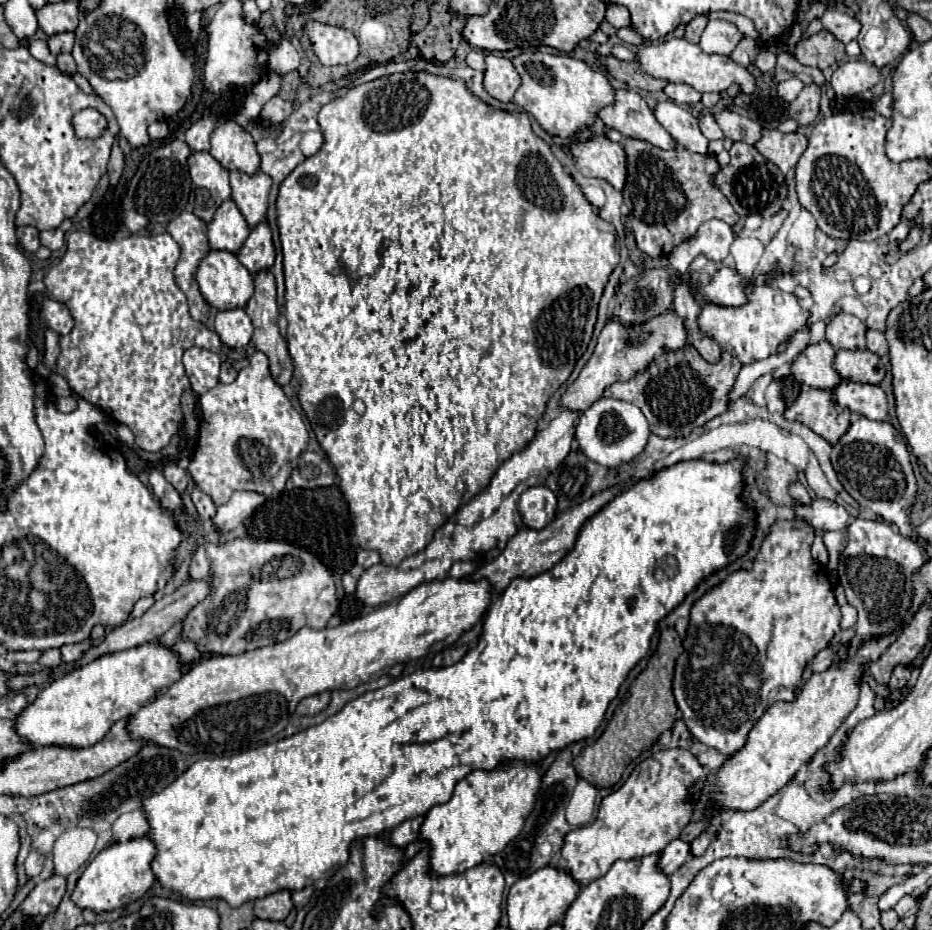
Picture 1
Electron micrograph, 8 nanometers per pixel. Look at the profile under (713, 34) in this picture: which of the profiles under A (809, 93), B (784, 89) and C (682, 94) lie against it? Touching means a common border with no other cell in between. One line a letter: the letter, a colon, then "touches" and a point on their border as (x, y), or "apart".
A: apart
B: apart
C: apart

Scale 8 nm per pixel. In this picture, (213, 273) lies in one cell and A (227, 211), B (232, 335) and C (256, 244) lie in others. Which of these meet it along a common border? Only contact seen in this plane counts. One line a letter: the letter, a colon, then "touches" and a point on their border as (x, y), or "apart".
A: touches (224, 250)
B: touches (232, 308)
C: touches (244, 265)

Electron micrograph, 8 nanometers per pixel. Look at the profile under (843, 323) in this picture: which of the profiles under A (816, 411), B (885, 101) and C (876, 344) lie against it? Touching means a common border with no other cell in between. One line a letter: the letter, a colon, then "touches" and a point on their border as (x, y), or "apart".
A: apart
B: apart
C: touches (865, 338)

